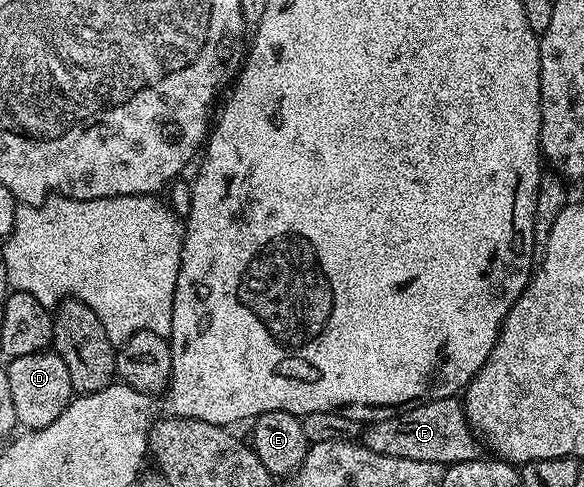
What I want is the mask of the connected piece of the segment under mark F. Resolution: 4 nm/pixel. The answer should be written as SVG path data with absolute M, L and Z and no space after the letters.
M433 397L403 414L367 425L360 442L372 452L380 452L380 456L438 462L444 468L453 462L467 462L480 454L480 439L466 419L463 403L457 397Z

